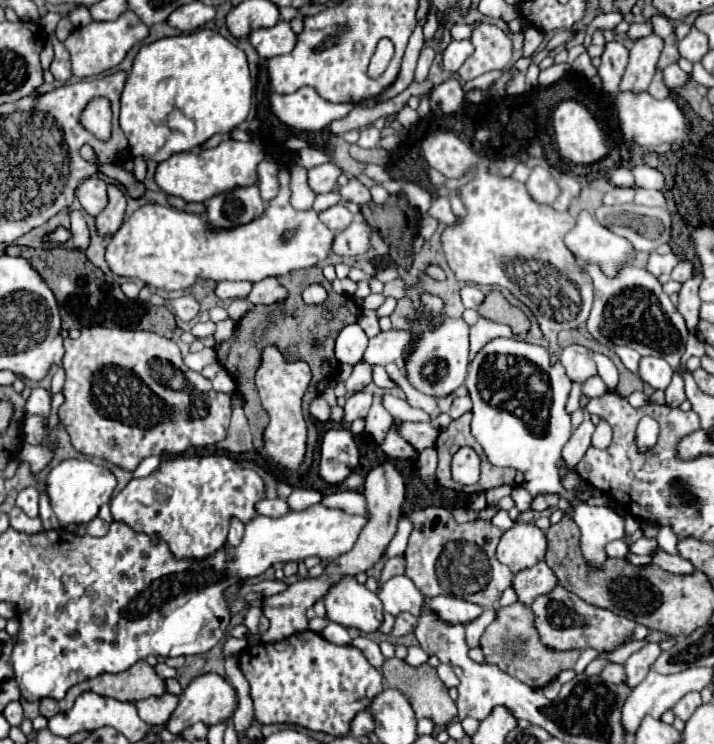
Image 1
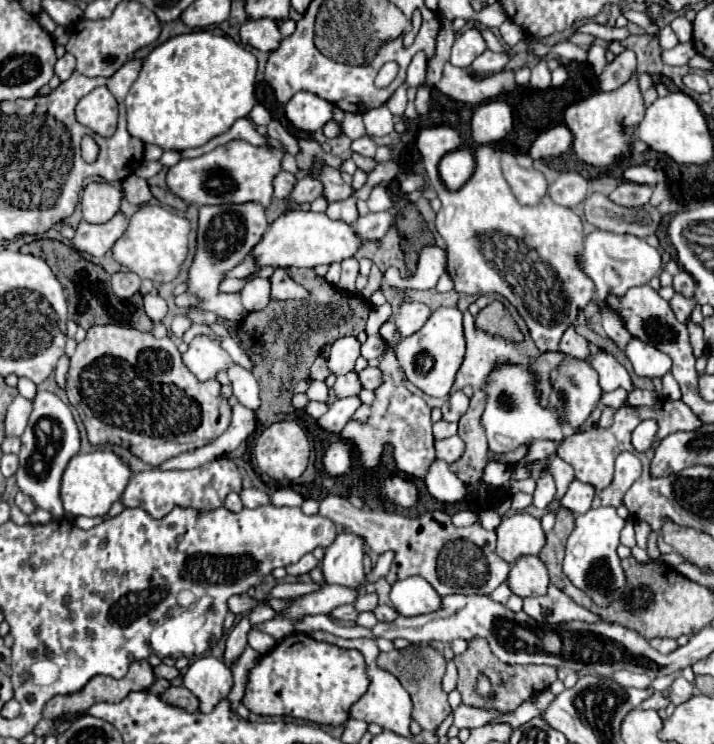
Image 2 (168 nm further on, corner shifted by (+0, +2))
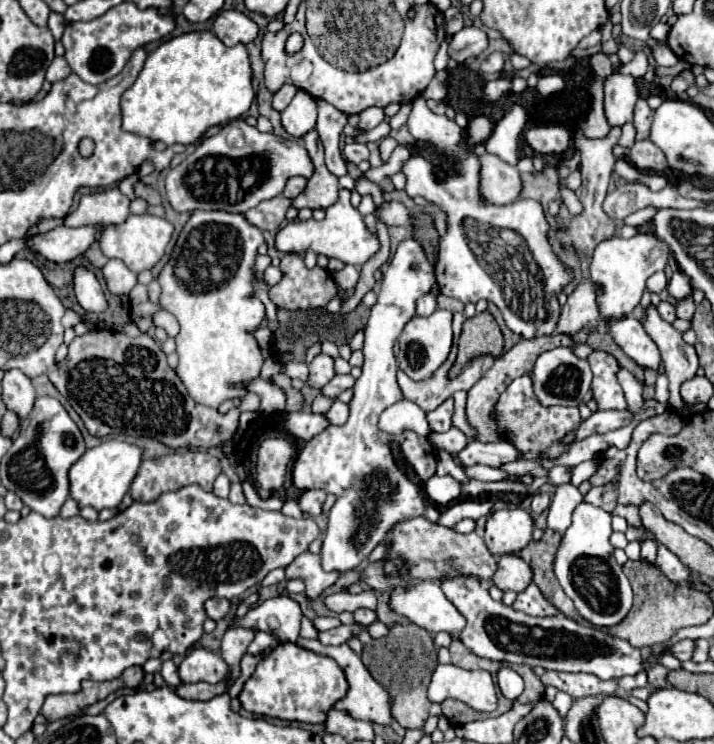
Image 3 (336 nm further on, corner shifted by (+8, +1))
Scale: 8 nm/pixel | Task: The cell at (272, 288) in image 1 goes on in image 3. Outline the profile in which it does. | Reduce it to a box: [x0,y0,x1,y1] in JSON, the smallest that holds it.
[269,255,335,309]

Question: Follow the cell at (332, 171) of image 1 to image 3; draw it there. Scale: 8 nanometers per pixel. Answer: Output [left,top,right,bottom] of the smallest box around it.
[245,195,293,231]

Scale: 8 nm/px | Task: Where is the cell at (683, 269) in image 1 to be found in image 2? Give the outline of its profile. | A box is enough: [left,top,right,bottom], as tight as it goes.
[673,270,695,298]

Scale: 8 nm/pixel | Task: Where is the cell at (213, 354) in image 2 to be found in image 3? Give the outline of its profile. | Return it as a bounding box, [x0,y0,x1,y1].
[159,211,265,409]

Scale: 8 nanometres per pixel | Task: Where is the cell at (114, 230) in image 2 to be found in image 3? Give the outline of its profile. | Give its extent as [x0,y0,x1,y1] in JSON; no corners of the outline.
[27,227,97,263]

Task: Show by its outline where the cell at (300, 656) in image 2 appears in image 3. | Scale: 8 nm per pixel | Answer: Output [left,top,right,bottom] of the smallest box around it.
[239,643,347,723]

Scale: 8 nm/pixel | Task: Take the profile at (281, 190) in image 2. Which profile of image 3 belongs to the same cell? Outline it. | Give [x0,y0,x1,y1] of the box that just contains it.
[283,177,307,197]

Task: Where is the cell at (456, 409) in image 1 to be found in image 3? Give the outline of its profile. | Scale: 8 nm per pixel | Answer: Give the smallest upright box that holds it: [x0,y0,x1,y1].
[427,397,453,431]

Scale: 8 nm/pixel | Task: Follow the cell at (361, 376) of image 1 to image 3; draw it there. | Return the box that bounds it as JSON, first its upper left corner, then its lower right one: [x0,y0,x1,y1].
[313,393,335,415]

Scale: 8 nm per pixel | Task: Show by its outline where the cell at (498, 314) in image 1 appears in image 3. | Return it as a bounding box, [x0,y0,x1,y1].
[449,311,503,377]

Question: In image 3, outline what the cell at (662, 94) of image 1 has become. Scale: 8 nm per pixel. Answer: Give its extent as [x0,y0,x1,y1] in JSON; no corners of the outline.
[633,97,653,139]

